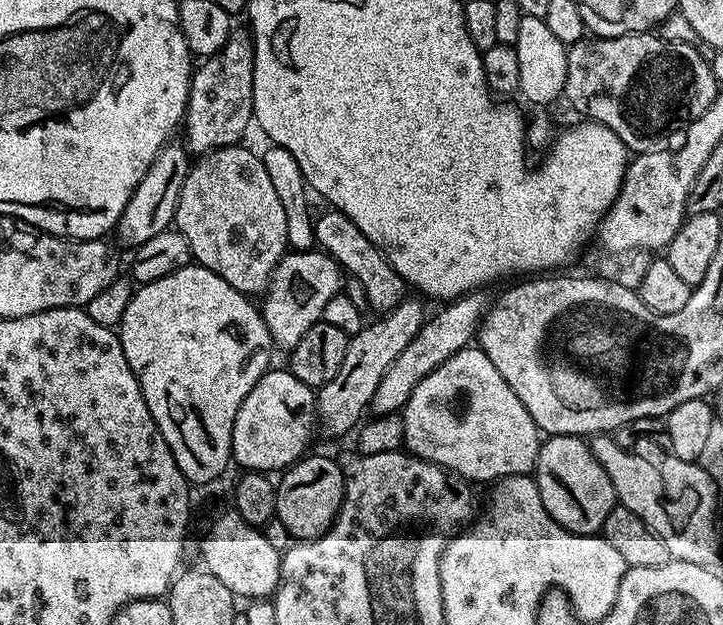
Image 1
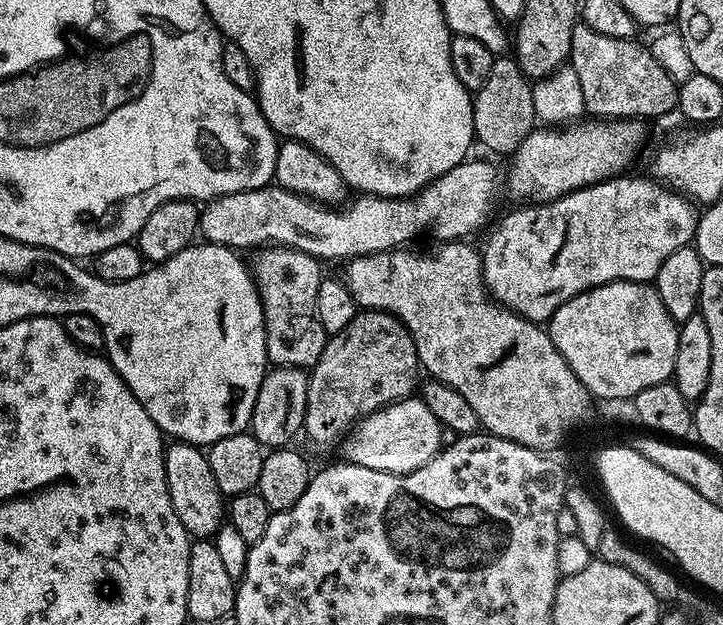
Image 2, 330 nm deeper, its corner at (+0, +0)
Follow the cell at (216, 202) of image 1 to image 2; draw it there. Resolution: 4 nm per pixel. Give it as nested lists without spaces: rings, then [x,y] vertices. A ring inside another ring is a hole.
[[[265,246],[255,249],[250,256],[250,271],[264,307],[266,350],[269,361],[281,368],[311,370],[322,354],[330,337],[318,322],[316,303],[322,279],[321,261],[315,256],[299,252],[297,248]]]

